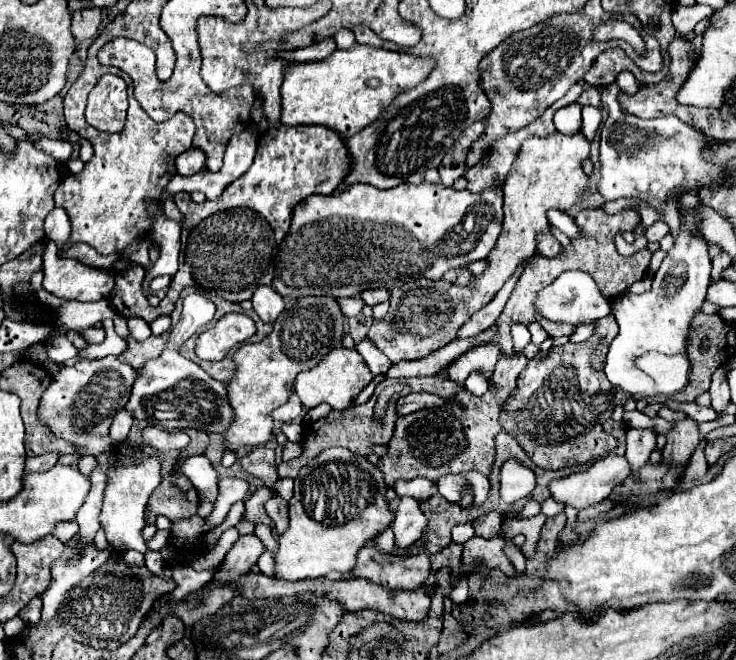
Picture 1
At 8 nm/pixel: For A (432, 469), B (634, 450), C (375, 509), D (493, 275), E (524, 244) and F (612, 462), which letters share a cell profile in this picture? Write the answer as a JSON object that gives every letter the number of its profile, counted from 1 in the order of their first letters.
{"A":1,"B":2,"C":3,"D":4,"E":4,"F":5}

